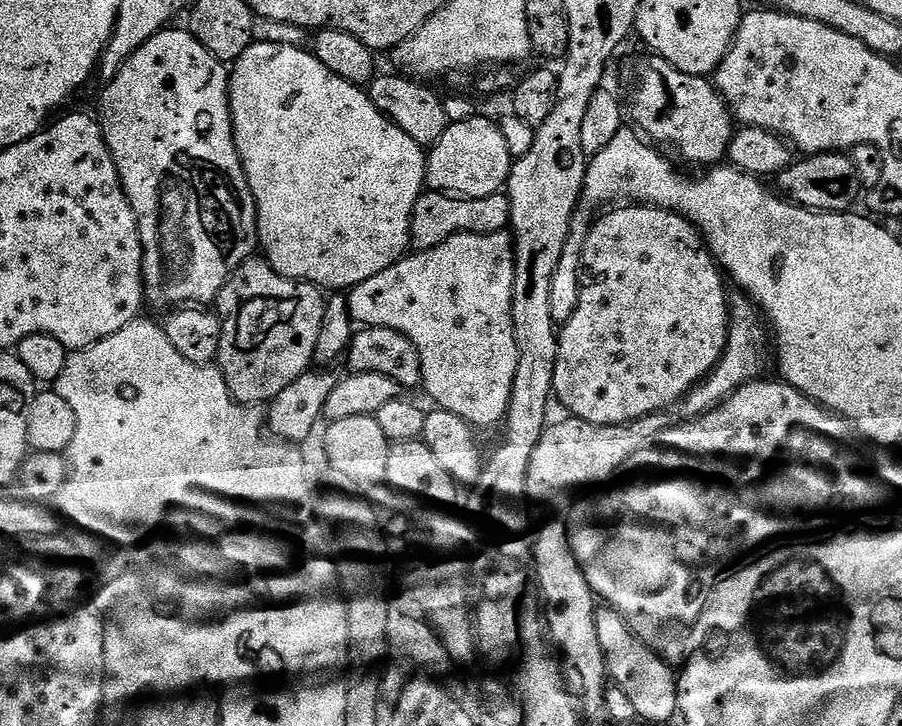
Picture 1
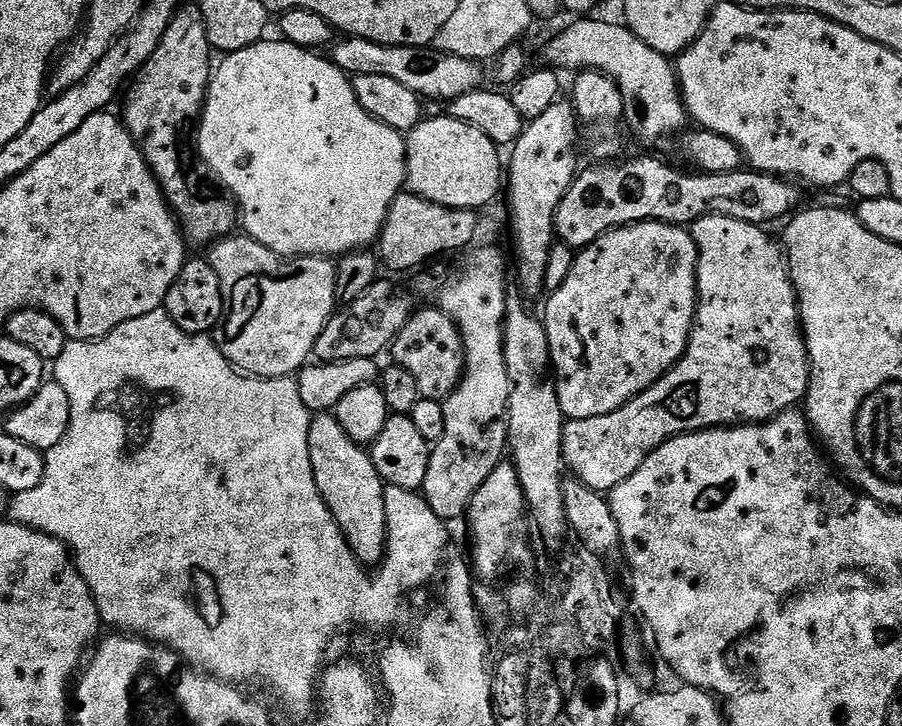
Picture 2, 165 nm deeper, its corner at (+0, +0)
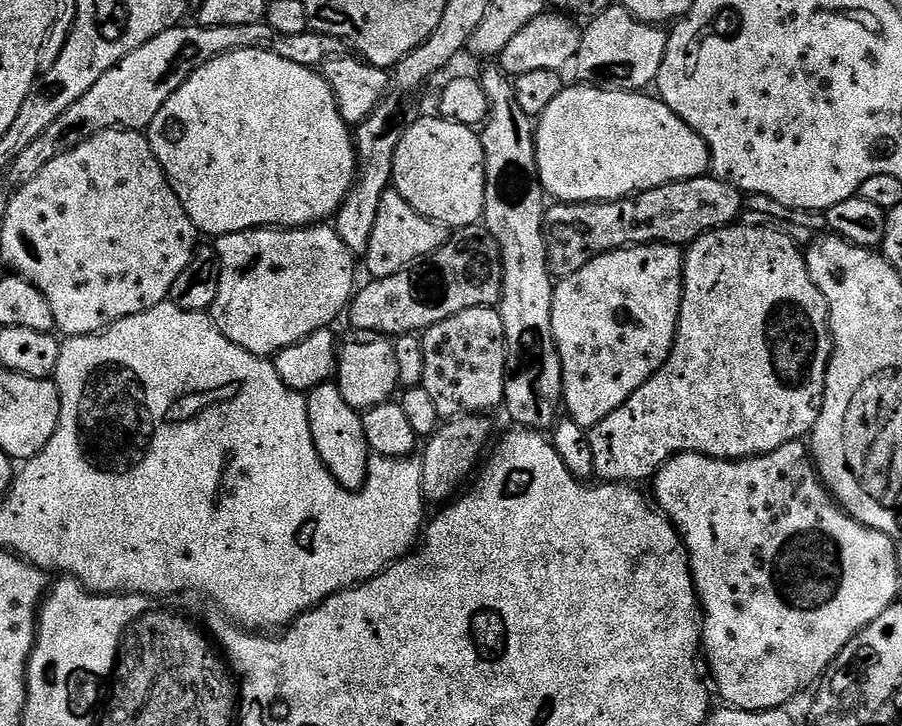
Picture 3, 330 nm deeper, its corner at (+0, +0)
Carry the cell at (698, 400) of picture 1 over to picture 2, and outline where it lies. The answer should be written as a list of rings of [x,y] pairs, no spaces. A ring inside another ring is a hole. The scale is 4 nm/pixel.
[[[703,216],[690,225],[690,231],[696,243],[696,320],[692,324],[692,334],[688,338],[688,348],[684,356],[670,369],[665,376],[654,386],[650,386],[642,394],[638,394],[626,406],[614,410],[605,416],[594,418],[578,418],[568,420],[564,425],[562,434],[562,450],[564,451],[564,467],[575,479],[580,480],[586,486],[590,486],[595,492],[611,493],[630,474],[642,466],[644,459],[658,446],[662,446],[671,436],[681,436],[687,432],[701,432],[703,428],[726,428],[737,424],[763,424],[766,420],[784,412],[795,409],[808,394],[808,379],[810,378],[810,366],[808,365],[808,347],[804,341],[804,326],[800,322],[800,301],[795,286],[792,284],[792,276],[788,273],[788,262],[784,255],[784,249],[767,236],[765,229],[758,224],[742,222],[738,218],[729,216]]]

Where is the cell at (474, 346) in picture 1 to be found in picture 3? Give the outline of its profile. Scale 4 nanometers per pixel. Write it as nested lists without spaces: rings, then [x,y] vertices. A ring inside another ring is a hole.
[[[484,414],[462,416],[441,423],[440,427],[427,437],[425,444],[428,445],[424,448],[424,456],[422,455],[422,486],[425,501],[451,501],[461,491],[460,483],[472,471],[474,471],[473,473],[477,471],[478,465],[485,455],[484,447],[487,446],[488,439],[492,436],[492,424],[488,419],[489,417]],[[480,455],[482,455],[481,460]],[[476,463],[478,463],[477,468]]]

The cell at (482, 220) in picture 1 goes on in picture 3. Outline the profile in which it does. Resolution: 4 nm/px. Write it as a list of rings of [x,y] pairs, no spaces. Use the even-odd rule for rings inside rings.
[[[389,190],[382,194],[380,205],[374,218],[374,228],[370,234],[368,251],[369,277],[379,278],[382,276],[393,276],[395,272],[403,272],[415,260],[423,256],[439,253],[446,239],[446,228],[443,224],[437,224],[434,220],[428,220],[402,194],[395,190]]]

